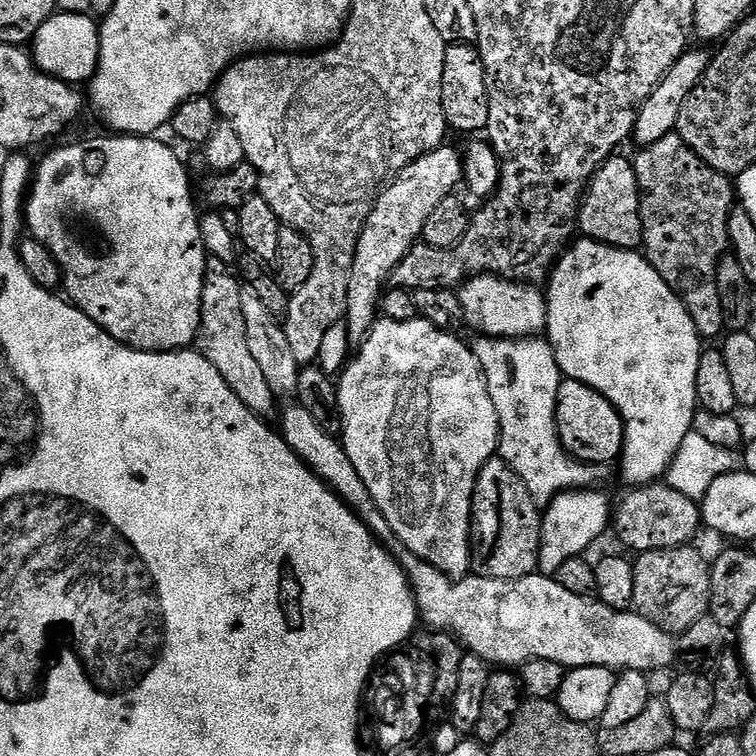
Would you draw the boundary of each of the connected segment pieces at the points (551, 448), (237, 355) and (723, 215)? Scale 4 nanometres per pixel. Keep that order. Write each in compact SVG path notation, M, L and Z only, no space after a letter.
M480 336L477 344L471 349L478 358L482 370L486 374L486 382L490 390L490 398L494 398L494 410L498 410L500 423L500 443L498 445L499 459L505 460L522 478L526 490L530 490L530 498L538 506L547 506L555 496L573 490L592 490L608 476L609 465L585 464L576 459L560 444L560 435L556 429L556 403L562 373L552 345L544 338L521 338L518 340L502 340L499 336Z
M213 258L208 261L208 272L204 276L202 290L200 332L196 336L195 347L201 356L212 363L214 370L218 370L222 378L226 378L226 386L230 386L230 390L234 390L234 394L242 398L242 402L252 413L261 418L268 418L272 411L277 411L278 397L274 390L270 390L258 361L250 354L250 345L246 339L246 321L242 318L242 284L237 273L231 271L233 269L222 261Z
M675 131L666 138L658 138L649 148L640 148L634 156L638 186L640 187L640 213L642 214L643 255L662 274L662 278L674 290L674 294L686 306L698 334L708 342L717 336L725 335L724 315L722 314L722 298L718 294L716 271L720 261L729 251L728 223L732 217L732 209L738 200L738 192L733 181L723 176L718 170L706 166L686 142Z

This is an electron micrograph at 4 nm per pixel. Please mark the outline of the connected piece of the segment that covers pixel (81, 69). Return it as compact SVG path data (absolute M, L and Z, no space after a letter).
M57 11L36 31L36 37L30 42L30 55L48 76L73 86L87 85L100 61L100 24L82 12Z

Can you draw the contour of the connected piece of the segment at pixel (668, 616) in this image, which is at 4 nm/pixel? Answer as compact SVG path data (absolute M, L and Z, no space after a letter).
M695 547L683 548L654 548L651 552L642 552L635 557L632 569L634 570L634 598L632 603L635 611L646 617L654 626L658 626L669 634L679 634L690 630L694 622L709 615L708 607L712 598L712 569L709 561L704 561L700 552L695 552Z

